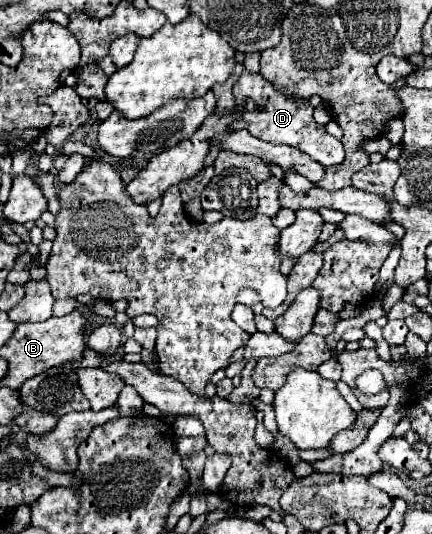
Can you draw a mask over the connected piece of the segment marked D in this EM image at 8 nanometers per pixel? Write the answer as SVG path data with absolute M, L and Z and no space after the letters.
M247 69L237 79L237 83L233 87L233 95L235 95L236 108L239 111L244 109L244 104L249 99L259 105L259 109L241 111L241 119L237 119L233 123L233 131L247 129L253 137L257 137L261 141L291 145L291 147L307 153L313 161L317 161L317 163L321 163L325 167L339 165L345 159L345 149L343 149L341 141L335 139L335 137L331 137L325 131L323 125L315 123L315 119L313 119L313 107L309 105L309 101L291 97L287 93L281 93L279 89L273 87L271 81L265 81L265 77L253 75Z

